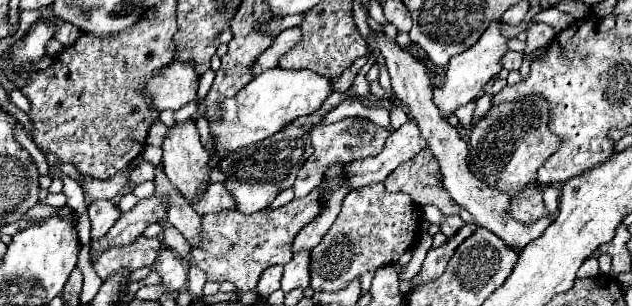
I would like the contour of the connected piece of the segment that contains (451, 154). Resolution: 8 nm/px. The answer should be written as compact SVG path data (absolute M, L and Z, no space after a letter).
M375 32L375 42L381 50L381 56L385 58L395 98L405 106L405 110L417 122L417 126L421 130L421 138L425 138L429 150L439 160L439 166L441 166L441 172L443 172L443 186L451 194L451 198L459 206L469 210L481 226L485 226L487 230L497 234L507 246L515 246L517 250L523 250L529 242L539 238L545 232L545 228L553 222L553 218L545 216L545 218L539 218L533 224L523 224L523 222L517 222L515 218L509 218L509 214L505 214L505 210L509 210L509 194L501 194L493 188L487 188L481 180L477 180L469 172L469 168L467 168L467 154L469 154L467 144L457 134L457 128L453 128L445 118L441 118L441 112L437 110L437 106L433 106L433 92L431 92L433 88L431 88L431 80L425 72L425 66L421 62L417 62L407 50L399 48L383 32Z

